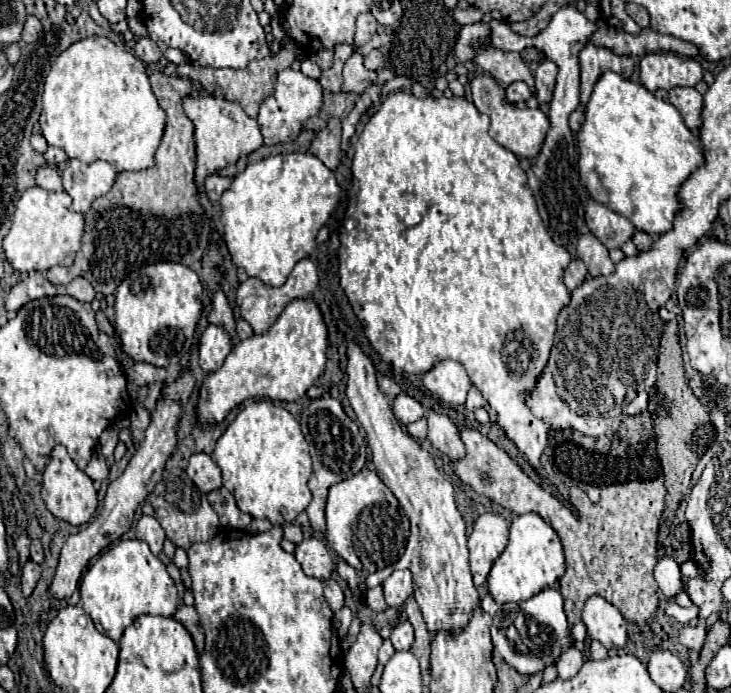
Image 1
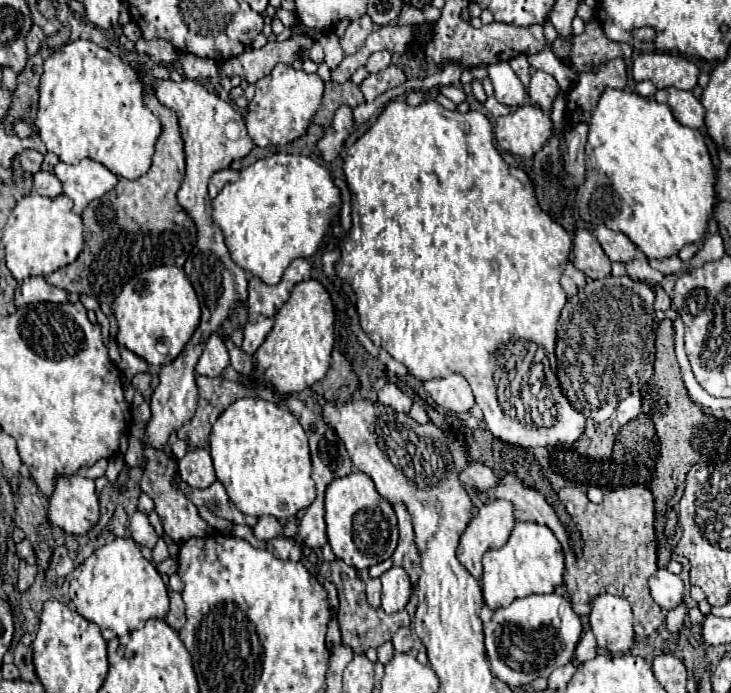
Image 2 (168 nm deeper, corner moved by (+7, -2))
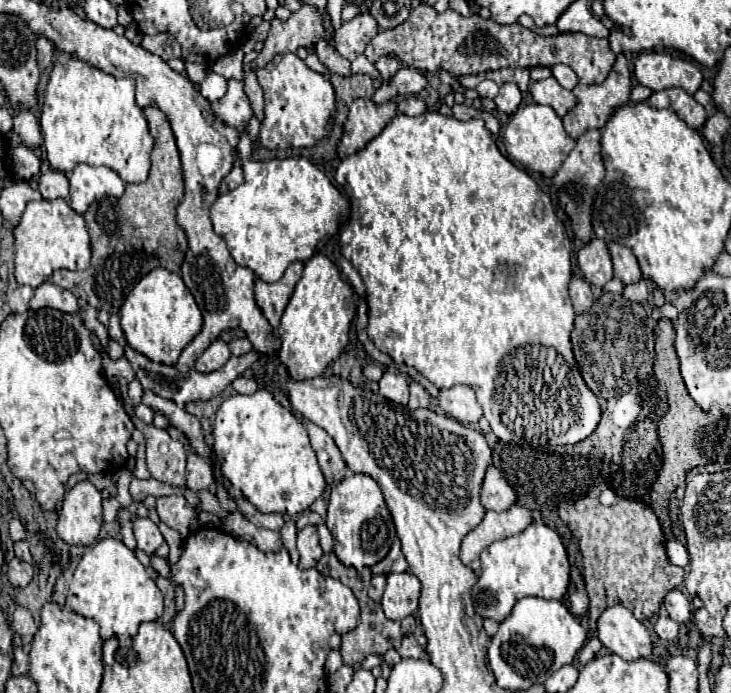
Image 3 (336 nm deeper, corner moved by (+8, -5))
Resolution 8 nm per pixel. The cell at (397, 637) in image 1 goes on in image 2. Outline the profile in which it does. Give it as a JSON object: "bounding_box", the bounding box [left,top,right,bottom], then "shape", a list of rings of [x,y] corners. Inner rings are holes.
{"bounding_box":[392,627,412,653],"shape":[[[408,627],[398,629],[398,633],[394,633],[394,637],[392,637],[392,645],[394,645],[396,651],[402,651],[402,653],[410,651],[410,647],[412,647],[412,635],[410,635],[410,629],[408,629]]]}

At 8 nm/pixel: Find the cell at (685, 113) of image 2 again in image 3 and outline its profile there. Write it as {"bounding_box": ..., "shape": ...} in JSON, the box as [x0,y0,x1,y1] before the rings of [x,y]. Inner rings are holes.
{"bounding_box":[665,88,707,128],"shape":[[[667,88],[665,92],[671,100],[671,108],[675,110],[675,114],[689,128],[701,128],[705,124],[707,112],[699,102],[695,102],[695,98],[691,94],[687,94],[683,88]]]}

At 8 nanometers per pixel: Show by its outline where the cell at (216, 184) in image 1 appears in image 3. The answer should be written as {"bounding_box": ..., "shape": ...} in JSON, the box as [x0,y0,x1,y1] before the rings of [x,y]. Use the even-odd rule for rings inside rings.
{"bounding_box":[219,170,243,194],"shape":[[[231,170],[231,172],[223,178],[219,192],[221,192],[221,194],[225,194],[225,192],[229,192],[229,190],[237,188],[241,182],[243,182],[243,170]]]}

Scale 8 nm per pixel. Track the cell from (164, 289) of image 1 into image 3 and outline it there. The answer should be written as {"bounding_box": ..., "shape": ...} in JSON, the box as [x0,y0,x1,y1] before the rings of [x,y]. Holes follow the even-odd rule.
{"bounding_box":[119,268,203,364],"shape":[[[155,268],[143,276],[125,298],[119,316],[129,346],[145,354],[149,360],[161,364],[175,364],[181,350],[197,336],[203,326],[203,316],[195,304],[193,294],[187,290],[181,276],[169,272],[167,268]]]}

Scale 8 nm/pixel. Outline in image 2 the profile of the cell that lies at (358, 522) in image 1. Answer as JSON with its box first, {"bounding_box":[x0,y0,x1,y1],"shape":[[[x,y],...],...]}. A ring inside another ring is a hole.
{"bounding_box":[326,471,398,569],"shape":[[[352,471],[346,477],[334,479],[326,489],[326,535],[338,559],[356,569],[368,569],[392,557],[398,543],[398,525],[392,505],[376,491],[366,473]]]}

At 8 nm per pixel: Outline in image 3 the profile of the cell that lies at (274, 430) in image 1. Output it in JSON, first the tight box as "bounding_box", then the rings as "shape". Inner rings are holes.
{"bounding_box":[213,388,327,516],"shape":[[[259,388],[251,396],[233,394],[227,398],[217,410],[213,436],[213,450],[223,476],[261,512],[297,516],[305,512],[327,486],[303,422],[281,406],[267,388]]]}

